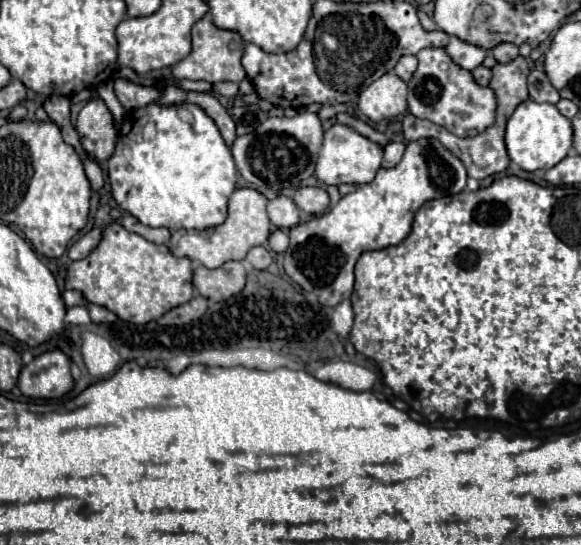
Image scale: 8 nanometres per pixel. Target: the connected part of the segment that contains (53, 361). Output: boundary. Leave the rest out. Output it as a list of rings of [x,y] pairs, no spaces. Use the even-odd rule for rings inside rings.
[[[48,351],[26,365],[18,377],[22,395],[30,399],[60,399],[74,385],[70,361],[62,351]]]

